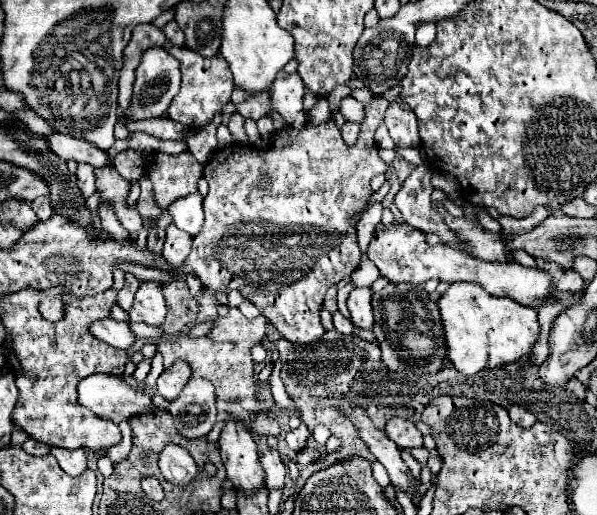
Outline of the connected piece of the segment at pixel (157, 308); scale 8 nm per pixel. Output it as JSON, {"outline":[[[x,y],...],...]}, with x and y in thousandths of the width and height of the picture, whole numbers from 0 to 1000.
{"outline":[[[261,546],[238,550],[224,592],[214,604],[218,623],[248,627],[248,631],[271,631],[278,616],[278,588],[275,588],[275,557]]]}

